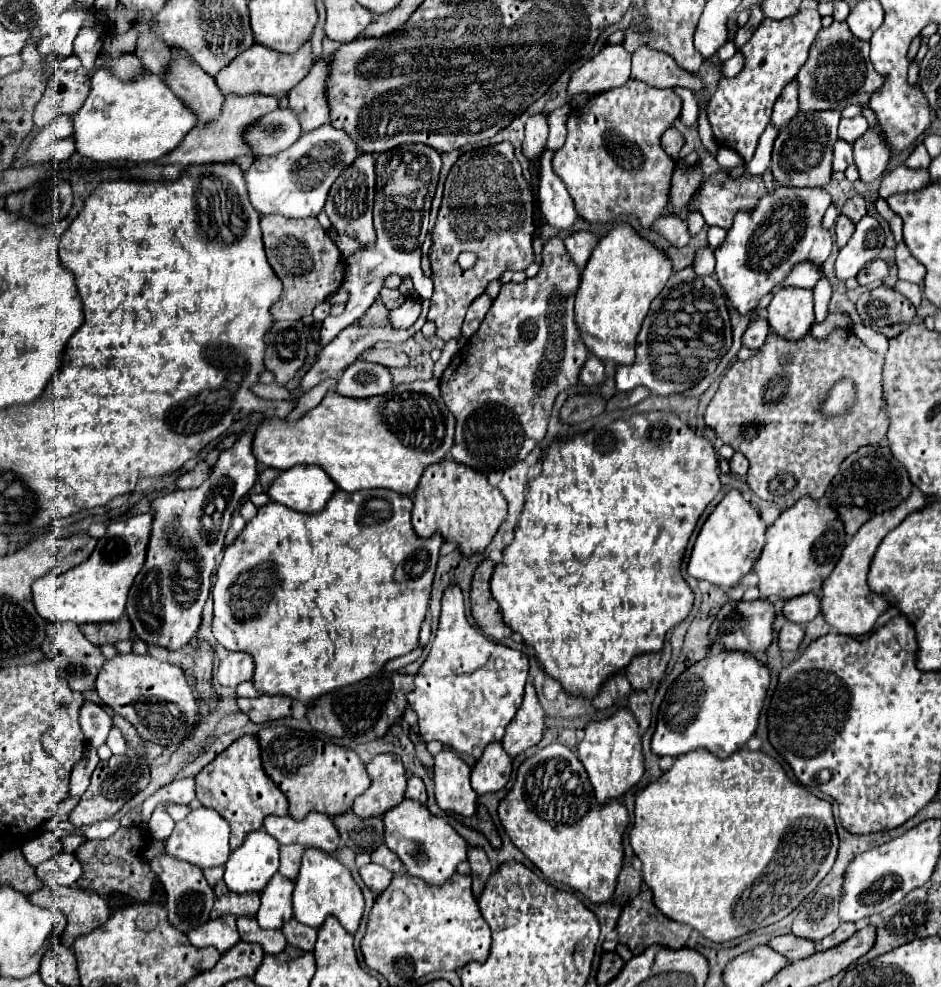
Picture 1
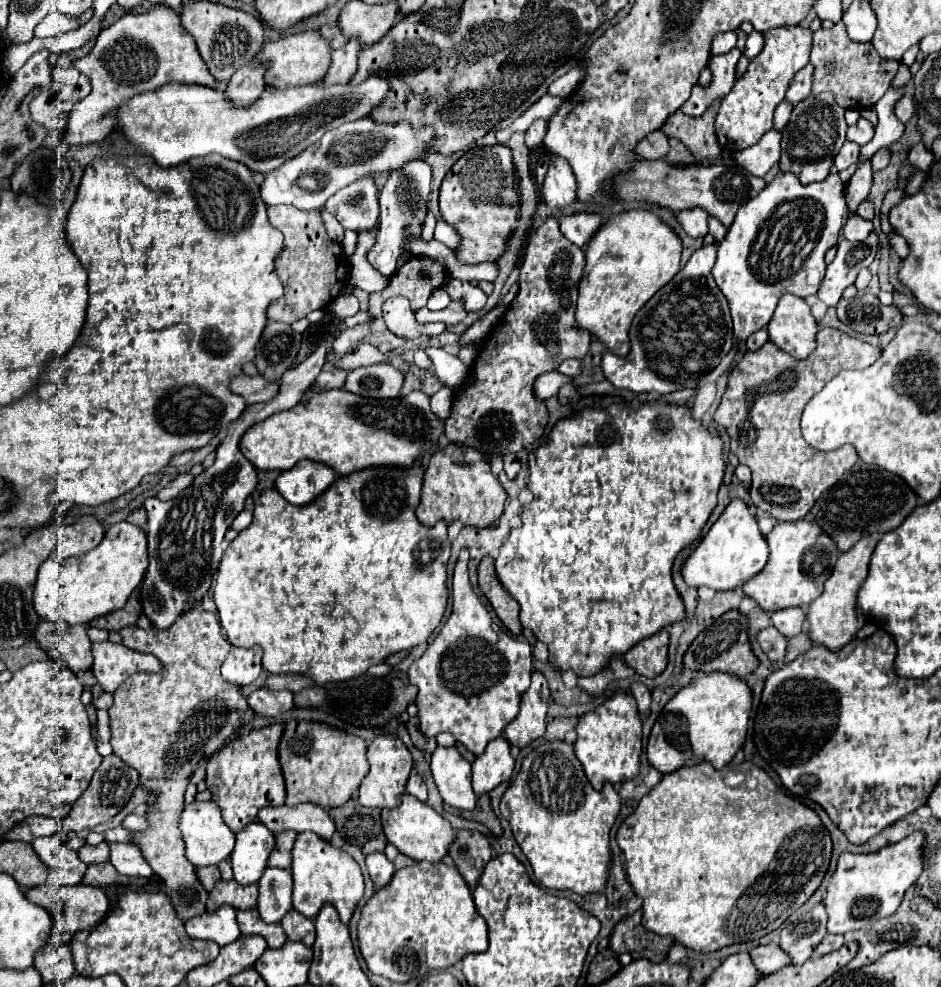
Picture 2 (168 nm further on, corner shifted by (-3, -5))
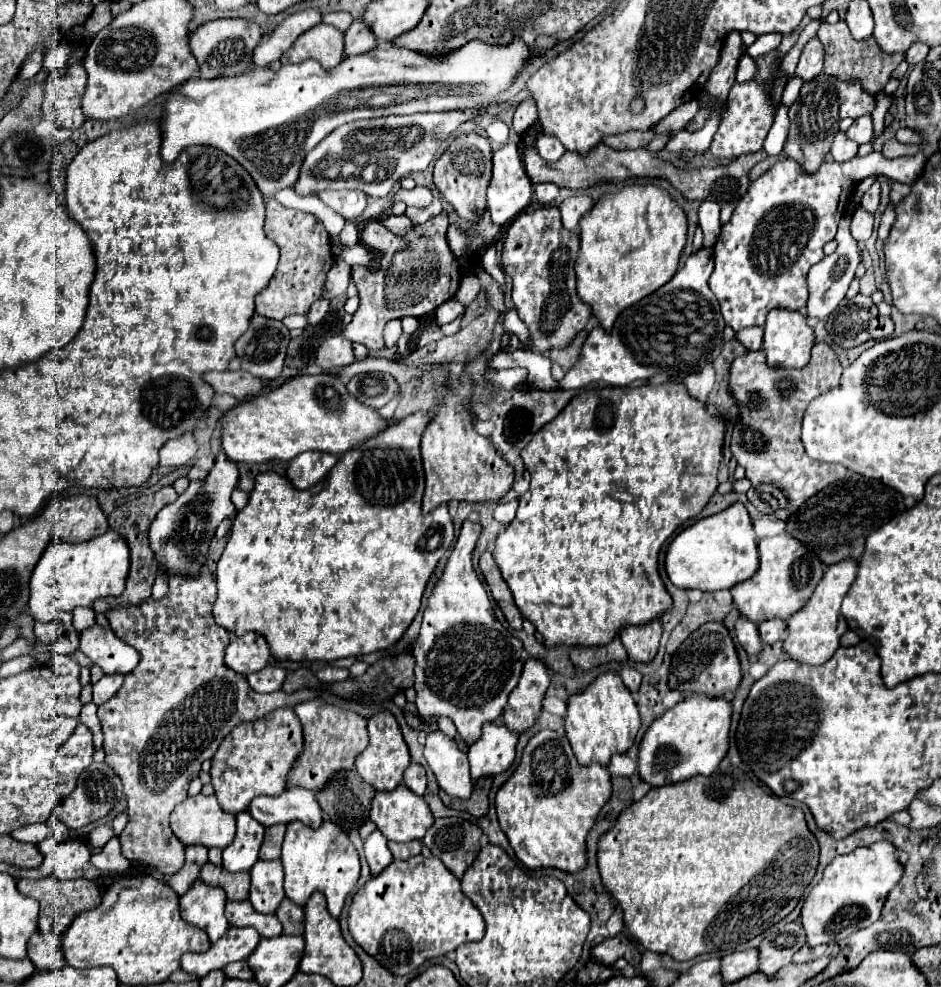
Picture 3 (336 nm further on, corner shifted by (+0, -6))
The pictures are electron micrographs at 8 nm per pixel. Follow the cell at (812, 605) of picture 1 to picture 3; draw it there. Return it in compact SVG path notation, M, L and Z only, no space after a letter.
M770 619L758 625L758 633L764 645L772 645L776 641L782 641L782 637L786 635L786 623L782 619Z

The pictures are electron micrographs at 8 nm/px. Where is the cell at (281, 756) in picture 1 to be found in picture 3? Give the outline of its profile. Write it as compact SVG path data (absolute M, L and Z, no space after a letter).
M306 701L294 707L298 719L302 721L304 729L304 751L298 757L290 777L288 787L306 787L306 789L322 789L330 777L340 769L352 769L356 755L364 751L368 745L368 731L366 719L354 711L340 709L336 705L328 705L326 701Z

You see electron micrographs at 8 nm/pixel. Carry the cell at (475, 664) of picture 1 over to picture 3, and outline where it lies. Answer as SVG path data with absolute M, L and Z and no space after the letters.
M470 519L464 521L460 537L454 545L454 551L450 553L444 571L440 579L436 581L436 587L432 595L428 597L428 609L424 611L424 621L420 635L414 643L414 657L416 657L416 707L418 713L424 719L430 717L450 717L462 735L462 739L472 745L476 739L480 739L480 729L486 721L494 721L502 715L502 709L506 705L508 695L518 685L522 667L524 667L524 647L522 641L516 639L494 615L492 603L488 599L488 593L478 579L474 567L472 567L472 551L480 537L482 527L478 523L472 523Z

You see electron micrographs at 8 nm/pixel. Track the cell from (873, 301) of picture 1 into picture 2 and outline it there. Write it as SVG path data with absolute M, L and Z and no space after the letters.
M857 294L851 300L841 298L837 304L841 322L863 334L883 334L901 324L903 314L897 306L881 306L873 294Z

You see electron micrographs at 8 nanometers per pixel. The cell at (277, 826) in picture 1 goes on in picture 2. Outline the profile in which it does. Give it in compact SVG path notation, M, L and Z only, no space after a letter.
M299 804L299 806L277 806L277 808L261 808L259 822L265 824L273 834L295 830L295 832L315 832L323 840L331 842L335 834L335 822L329 812L315 804Z

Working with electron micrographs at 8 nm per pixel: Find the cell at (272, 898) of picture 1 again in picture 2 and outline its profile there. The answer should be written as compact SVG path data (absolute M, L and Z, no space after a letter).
M267 868L259 880L259 902L257 912L267 924L281 922L281 918L293 908L291 906L291 870Z

